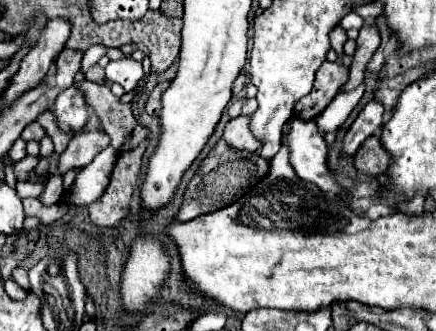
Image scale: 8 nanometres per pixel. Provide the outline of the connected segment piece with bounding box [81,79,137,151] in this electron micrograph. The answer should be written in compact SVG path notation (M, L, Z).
M83 81L81 83L83 93L87 95L87 103L95 109L99 115L99 121L107 135L111 137L111 147L121 149L125 137L135 129L137 121L131 113L131 107L127 103L121 103L109 89L109 85L99 85L93 81Z

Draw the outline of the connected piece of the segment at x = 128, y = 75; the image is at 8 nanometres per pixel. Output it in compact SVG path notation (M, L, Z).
M119 59L119 61L109 61L105 67L105 77L111 83L120 84L125 92L132 91L143 75L143 67L137 61L131 59Z

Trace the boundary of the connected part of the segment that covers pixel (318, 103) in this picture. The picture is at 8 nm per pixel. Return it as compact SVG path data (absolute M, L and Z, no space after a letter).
M325 61L317 71L311 93L297 101L295 117L309 121L309 119L315 119L317 115L321 115L321 111L341 91L341 87L347 83L347 79L349 79L349 69L345 65Z

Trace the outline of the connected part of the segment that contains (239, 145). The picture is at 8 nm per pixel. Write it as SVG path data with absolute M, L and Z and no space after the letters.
M245 115L231 119L225 127L223 137L239 151L257 151L261 147L261 141L251 133L249 117L245 117Z

